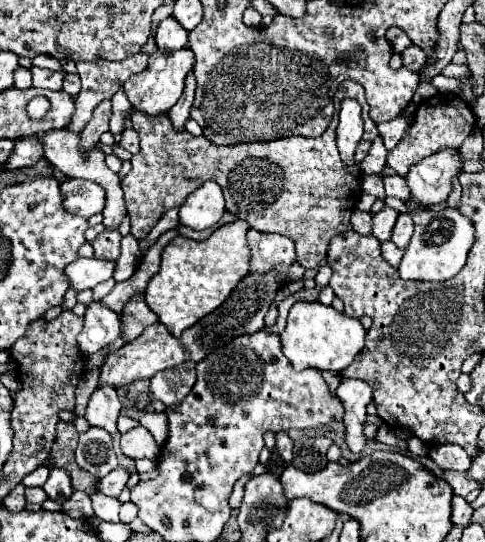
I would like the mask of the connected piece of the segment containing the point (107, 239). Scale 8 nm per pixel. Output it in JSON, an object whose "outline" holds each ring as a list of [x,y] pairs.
{"outline":[[[105,229],[97,239],[91,243],[95,249],[97,259],[111,259],[115,261],[119,257],[119,243],[121,243],[121,233],[119,231],[109,231]]]}

